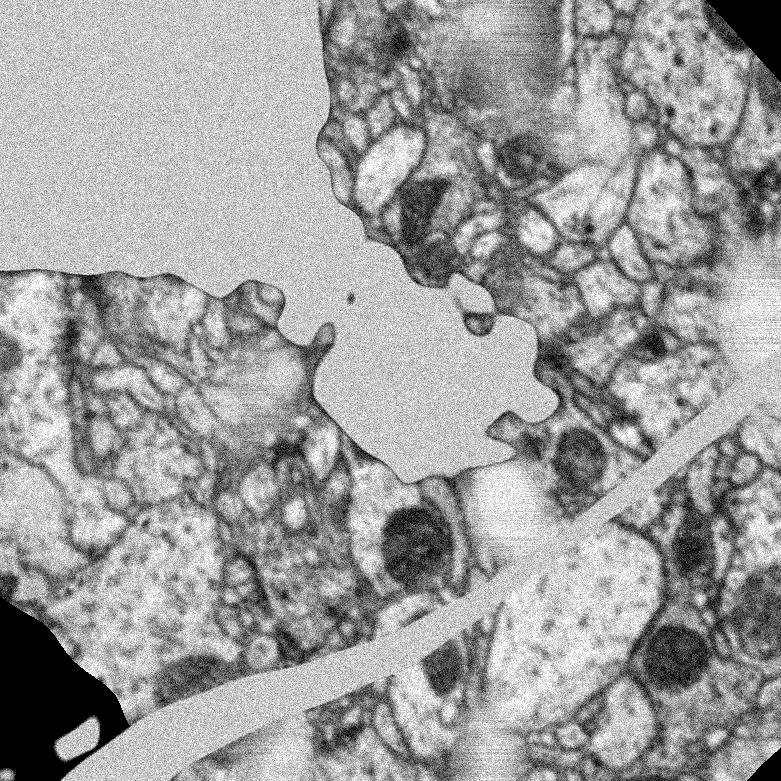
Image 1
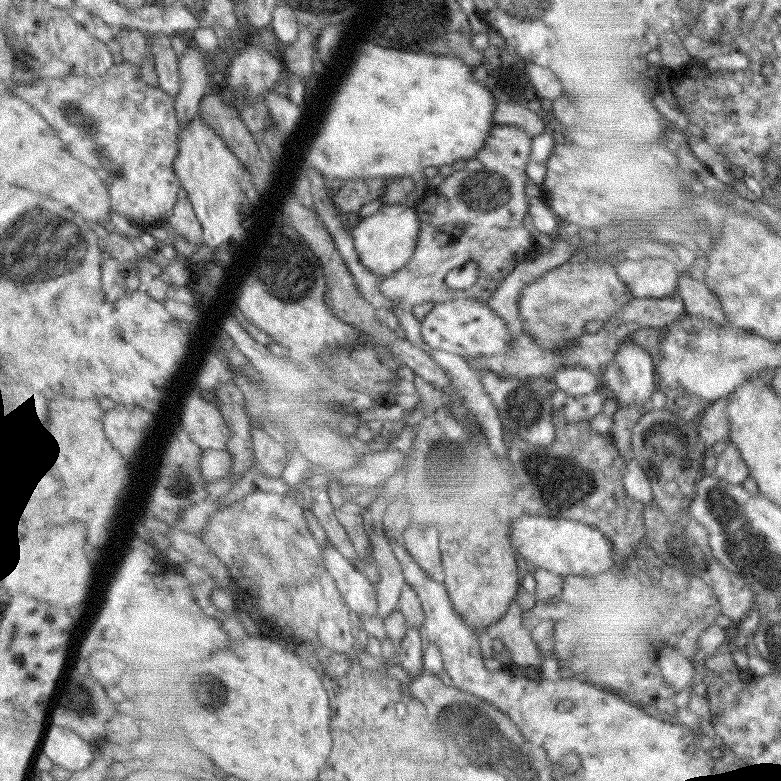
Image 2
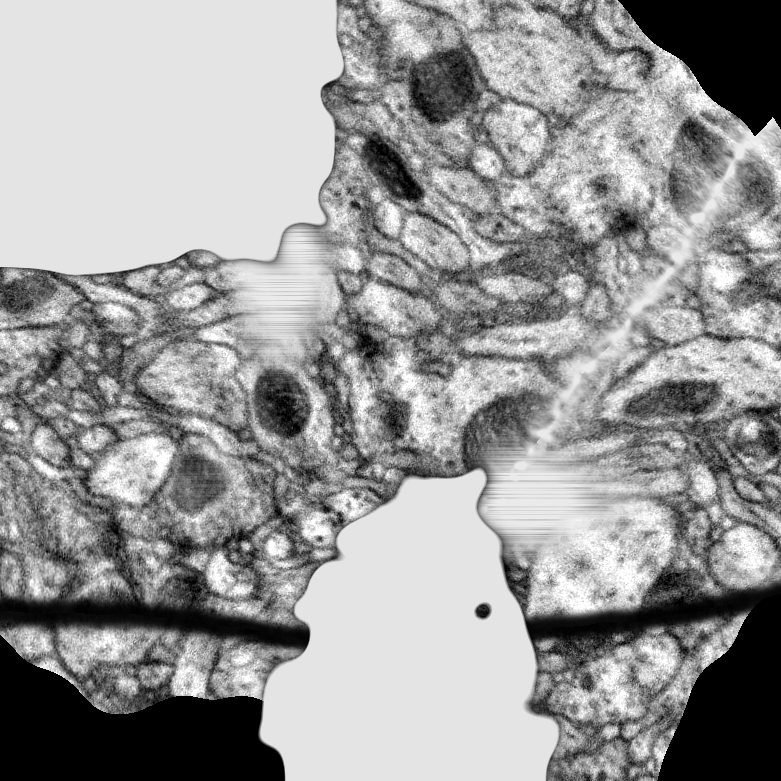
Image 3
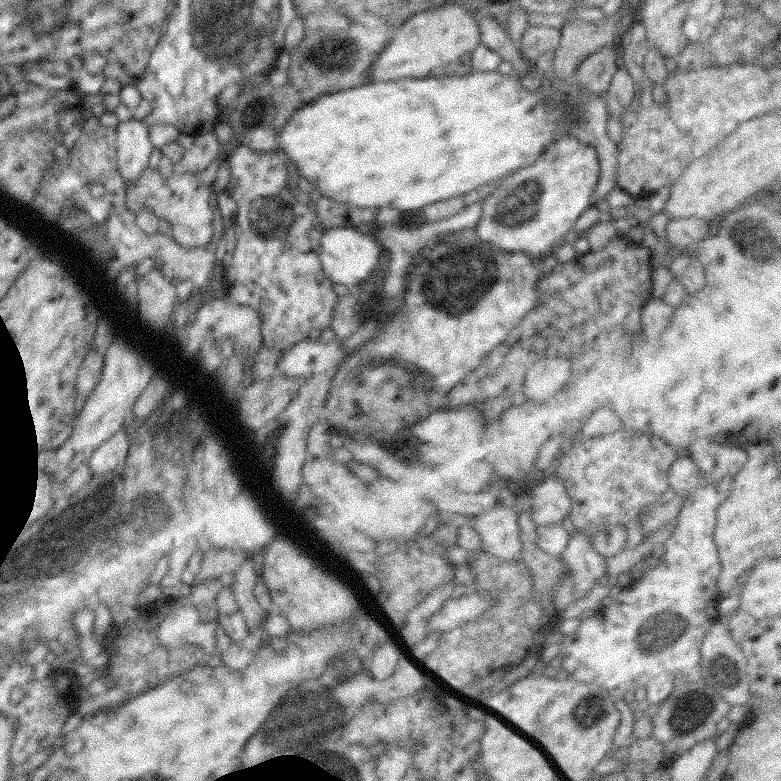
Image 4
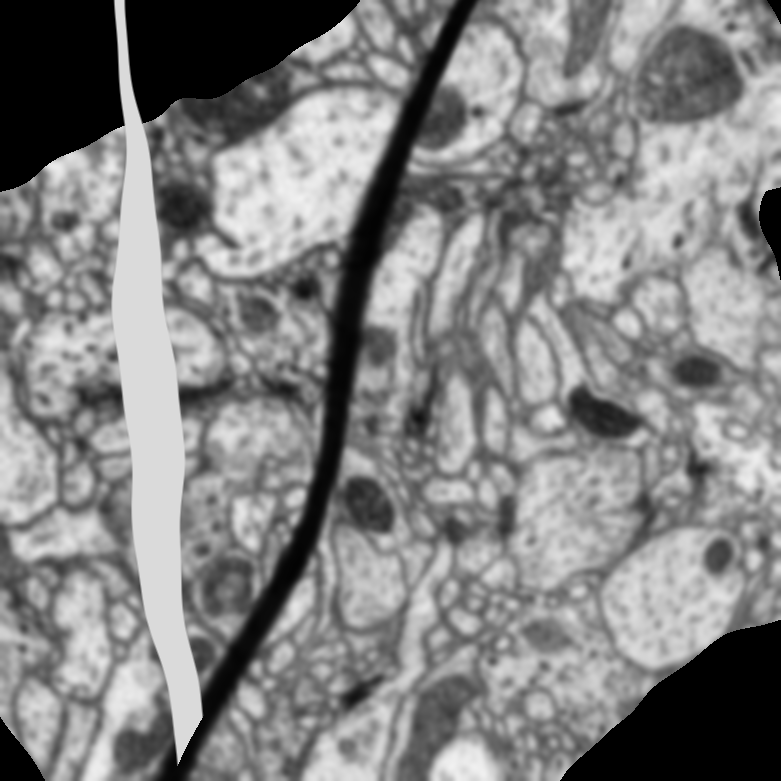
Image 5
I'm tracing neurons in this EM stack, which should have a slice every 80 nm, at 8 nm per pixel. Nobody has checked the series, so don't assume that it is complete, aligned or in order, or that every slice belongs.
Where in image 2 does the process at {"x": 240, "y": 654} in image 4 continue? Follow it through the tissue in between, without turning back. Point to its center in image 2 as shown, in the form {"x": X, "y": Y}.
{"x": 518, "y": 641}

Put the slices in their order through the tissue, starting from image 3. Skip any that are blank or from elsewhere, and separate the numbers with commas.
3, 5, 2, 1, 4

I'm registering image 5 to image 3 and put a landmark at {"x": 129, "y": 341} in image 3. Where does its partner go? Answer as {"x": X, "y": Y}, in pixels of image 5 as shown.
{"x": 393, "y": 629}

